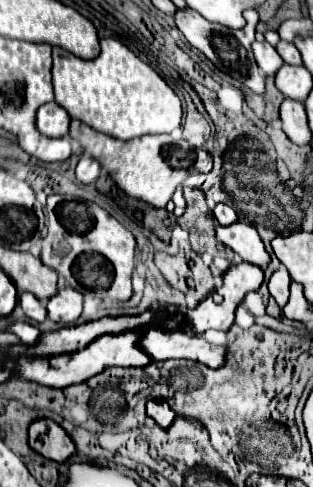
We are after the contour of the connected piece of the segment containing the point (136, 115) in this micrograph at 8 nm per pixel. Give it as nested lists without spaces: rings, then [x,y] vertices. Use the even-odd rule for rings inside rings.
[[[101,39],[101,55],[91,61],[79,59],[61,47],[53,47],[51,73],[55,103],[63,107],[71,119],[79,119],[95,131],[99,129],[115,139],[135,139],[149,133],[171,133],[181,125],[181,101],[175,91],[117,39]]]

